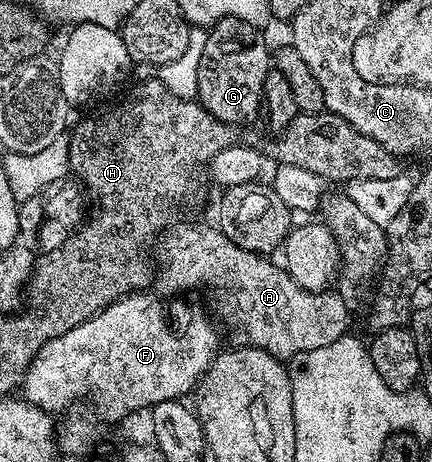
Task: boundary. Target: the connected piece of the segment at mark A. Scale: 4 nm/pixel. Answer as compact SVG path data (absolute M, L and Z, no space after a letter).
M173 223L168 226L160 234L159 244L155 249L155 261L159 266L159 272L155 277L156 288L161 288L162 294L165 293L181 293L184 289L218 289L223 296L218 299L217 305L221 308L221 317L242 337L242 342L248 343L254 349L262 349L267 351L272 355L272 357L278 359L292 359L299 353L306 353L307 351L315 351L315 347L331 347L331 343L336 341L341 341L344 338L344 333L349 329L349 313L351 313L350 306L343 303L343 299L336 291L322 291L319 293L312 293L310 289L304 289L299 287L299 283L295 283L295 279L291 279L291 275L286 273L284 268L280 264L272 265L270 258L268 256L262 255L260 253L252 253L246 249L241 249L235 243L231 243L231 239L227 239L221 234L218 229L213 228L212 224L204 223L205 225L177 225L178 223Z

